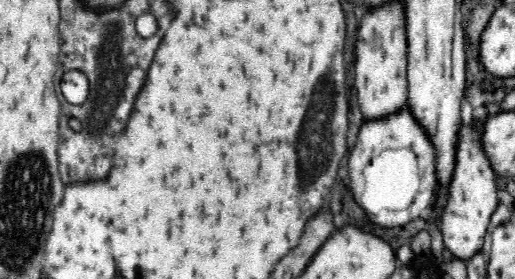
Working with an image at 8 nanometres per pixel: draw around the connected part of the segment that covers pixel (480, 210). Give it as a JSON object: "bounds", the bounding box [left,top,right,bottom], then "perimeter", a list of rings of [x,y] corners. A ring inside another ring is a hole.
{"bounds":[439,118,498,261],"perimeter":[[[473,118],[470,123],[461,122],[455,146],[455,161],[451,179],[446,187],[446,200],[439,217],[444,245],[456,257],[469,261],[482,249],[483,239],[491,214],[497,207],[498,192],[495,168],[485,154],[483,146],[484,123]]]}

